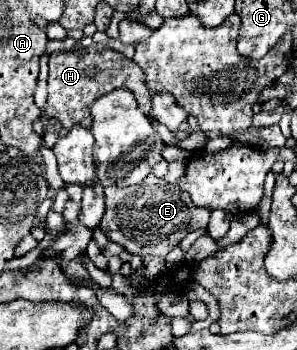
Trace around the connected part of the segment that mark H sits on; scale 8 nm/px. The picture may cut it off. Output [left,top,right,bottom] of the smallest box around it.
[45,49,151,129]

